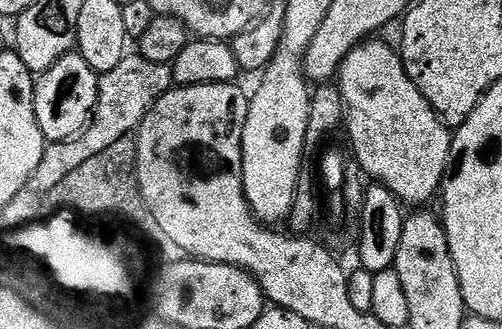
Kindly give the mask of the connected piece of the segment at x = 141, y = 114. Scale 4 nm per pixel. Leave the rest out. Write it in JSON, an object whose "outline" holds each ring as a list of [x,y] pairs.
{"outline":[[[138,53],[123,56],[121,65],[112,71],[104,71],[99,76],[99,100],[95,106],[93,128],[99,135],[107,131],[106,142],[113,144],[119,139],[130,136],[142,123],[153,104],[172,90],[171,64],[145,61]]]}

